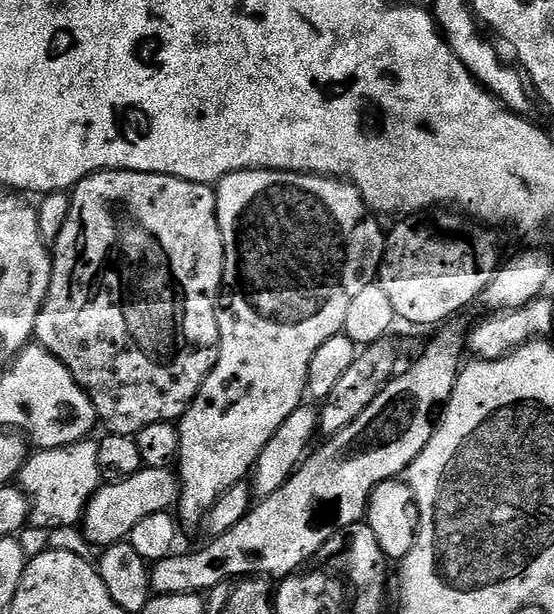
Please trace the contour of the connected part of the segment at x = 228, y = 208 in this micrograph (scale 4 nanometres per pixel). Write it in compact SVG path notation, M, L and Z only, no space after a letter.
M235 171L215 184L214 190L218 229L222 229L224 242L224 285L220 298L216 300L220 360L214 365L214 369L210 369L202 389L196 394L184 416L178 420L180 433L178 478L181 486L178 515L185 524L186 522L199 524L218 501L218 497L222 497L222 493L230 489L230 485L243 483L249 478L250 472L255 468L256 458L262 453L262 449L266 449L266 441L270 441L270 437L278 433L282 421L286 421L286 417L290 417L290 413L294 413L294 409L298 409L305 402L310 361L314 361L314 353L318 353L320 346L330 341L330 337L343 332L346 313L350 310L354 297L358 297L358 293L362 293L366 285L377 282L386 246L386 231L385 228L380 228L381 220L377 218L372 208L366 205L359 189L342 179L327 175L309 175L303 171Z

